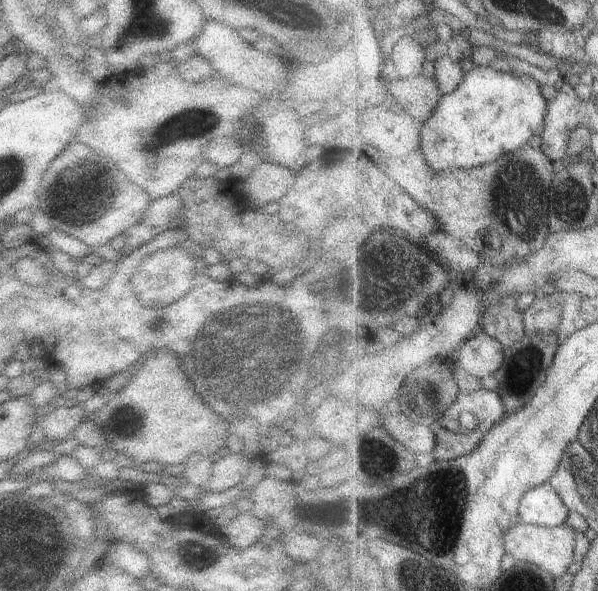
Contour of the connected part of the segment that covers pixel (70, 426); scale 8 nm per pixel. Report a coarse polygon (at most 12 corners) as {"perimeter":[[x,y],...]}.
{"perimeter":[[82,402],[54,407],[46,420],[45,440],[63,442],[90,416]]}

